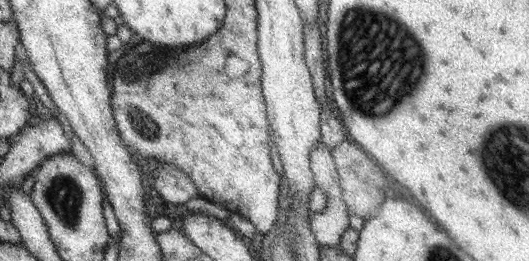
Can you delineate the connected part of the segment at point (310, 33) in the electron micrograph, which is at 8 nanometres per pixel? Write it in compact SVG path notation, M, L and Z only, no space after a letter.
M311 23L303 24L302 28L303 58L312 80L314 97L319 104L325 103L325 68L323 68L323 56L321 55L321 43L317 25Z

